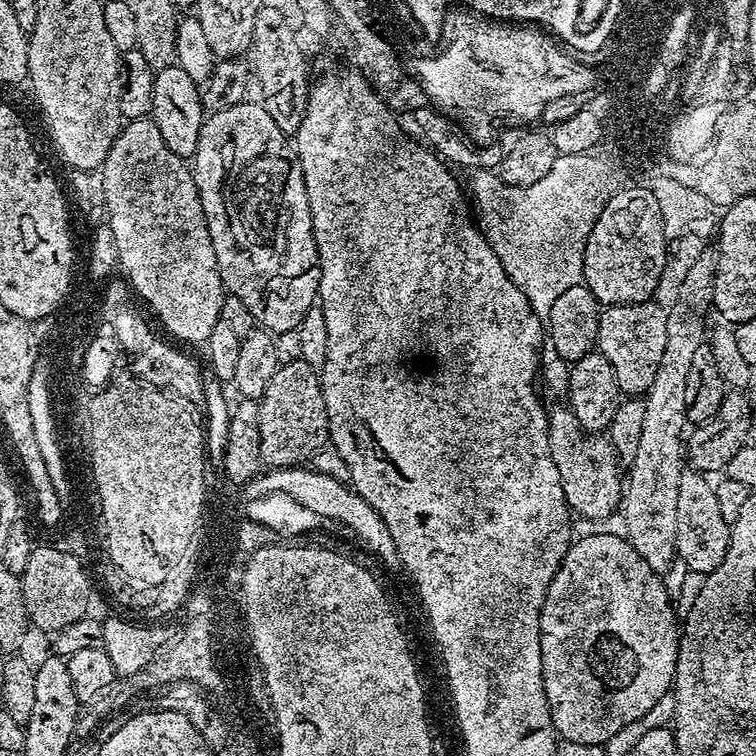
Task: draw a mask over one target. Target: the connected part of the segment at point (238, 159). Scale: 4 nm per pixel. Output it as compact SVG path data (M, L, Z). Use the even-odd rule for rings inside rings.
M245 102L238 106L230 106L221 112L211 113L205 119L200 135L199 148L191 161L190 167L196 189L200 191L202 210L210 230L210 242L214 246L214 254L218 262L220 277L224 283L225 293L243 302L249 308L250 314L254 314L256 323L261 329L272 334L297 331L302 318L306 318L306 314L317 303L320 295L320 254L316 245L310 198L307 194L306 178L302 172L302 162L300 161L300 155L296 153L296 145L290 139L289 133L280 129L278 122L274 122L274 118L266 111L263 103L251 104L251 102Z

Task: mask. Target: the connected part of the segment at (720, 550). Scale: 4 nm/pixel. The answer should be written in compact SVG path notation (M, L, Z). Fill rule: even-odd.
M686 470L678 486L678 534L676 555L689 572L710 573L722 566L726 550L732 545L732 530L718 507L716 484L705 473Z

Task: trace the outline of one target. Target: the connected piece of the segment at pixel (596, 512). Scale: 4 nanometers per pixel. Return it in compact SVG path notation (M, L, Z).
M561 406L561 408L552 408L548 418L548 437L550 438L550 448L554 464L558 466L558 474L562 478L562 490L566 494L566 502L569 508L577 517L586 520L601 520L617 511L622 504L622 493L626 487L622 479L622 461L617 456L612 441L604 434L589 434L574 418L571 408Z

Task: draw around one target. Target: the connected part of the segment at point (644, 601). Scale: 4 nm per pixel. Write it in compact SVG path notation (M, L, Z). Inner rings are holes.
M610 534L581 536L568 547L568 553L558 574L554 574L554 582L550 582L550 590L546 594L546 602L540 615L544 689L550 706L552 724L561 741L602 746L607 740L614 738L614 734L618 734L618 730L622 730L622 726L630 726L630 722L638 722L638 718L642 718L642 714L646 714L646 710L652 709L658 702L658 698L669 695L676 679L676 663L678 662L682 628L678 623L677 609L670 603L670 592L668 596L667 586L660 580L663 580L661 573L650 570L650 566L646 566L646 562L642 562L638 550L634 550L634 546L629 544L623 536L611 536Z

